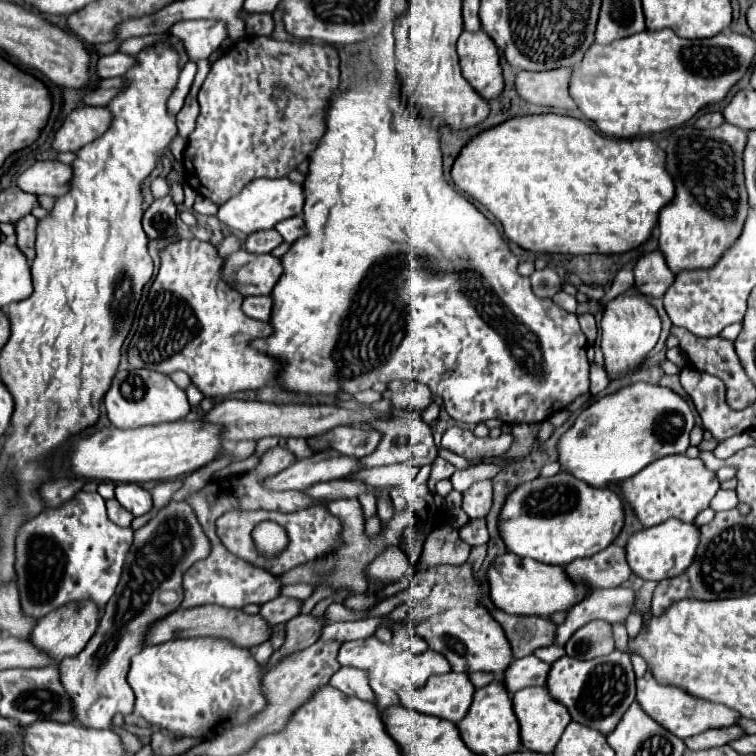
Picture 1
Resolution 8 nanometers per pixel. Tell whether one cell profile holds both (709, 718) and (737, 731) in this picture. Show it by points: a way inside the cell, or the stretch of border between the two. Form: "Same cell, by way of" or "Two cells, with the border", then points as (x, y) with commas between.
Two cells, with the border (684, 739), (689, 739), (691, 736), (701, 735), (703, 732), (713, 731), (714, 729), (728, 728), (737, 725)

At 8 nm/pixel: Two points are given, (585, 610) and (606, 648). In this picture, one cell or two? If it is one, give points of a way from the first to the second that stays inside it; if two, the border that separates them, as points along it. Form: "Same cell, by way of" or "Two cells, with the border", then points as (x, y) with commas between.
Two cells, with the border (564, 645), (579, 628), (593, 620), (606, 620), (612, 625)

